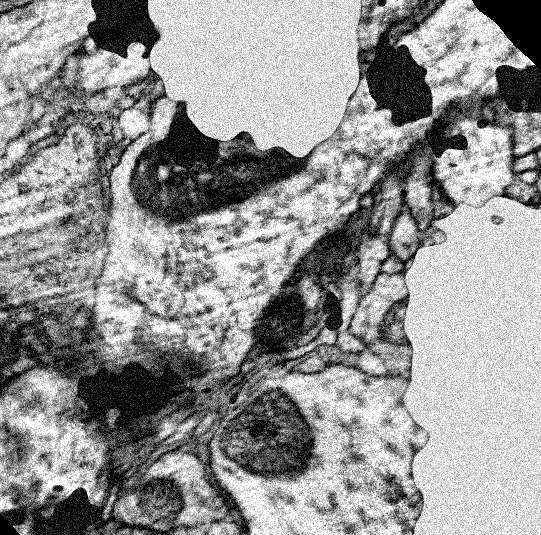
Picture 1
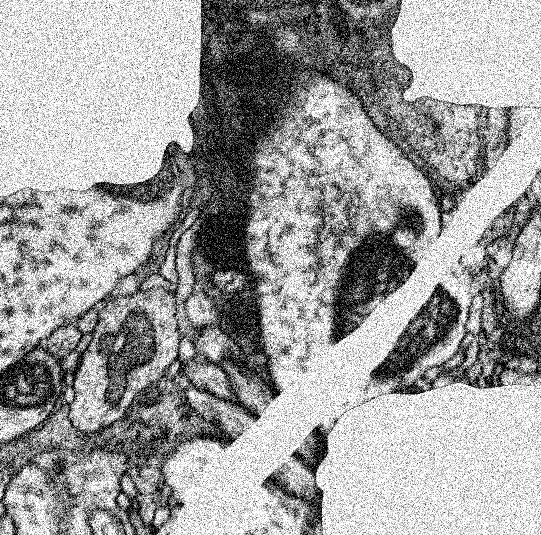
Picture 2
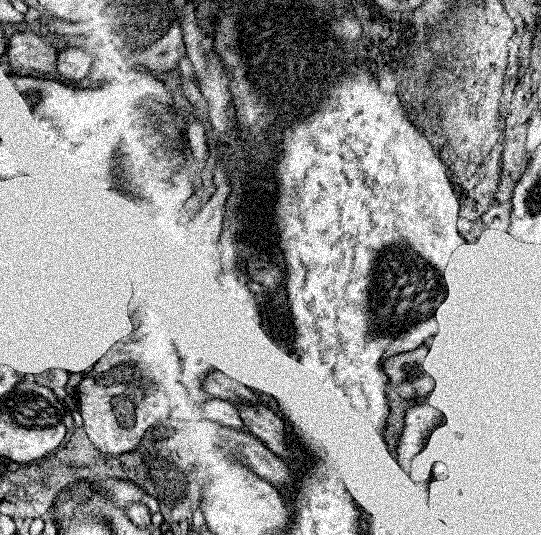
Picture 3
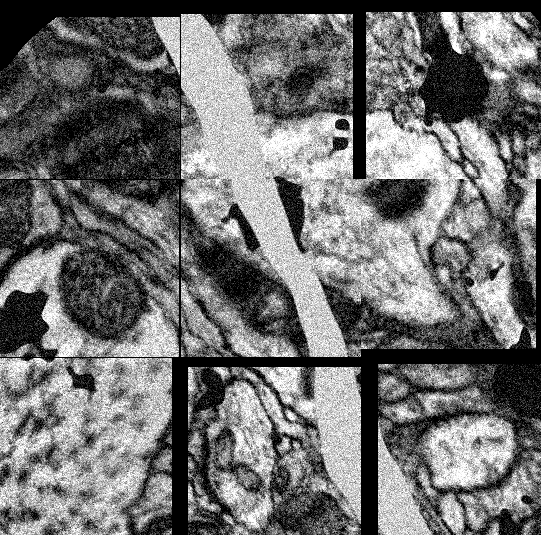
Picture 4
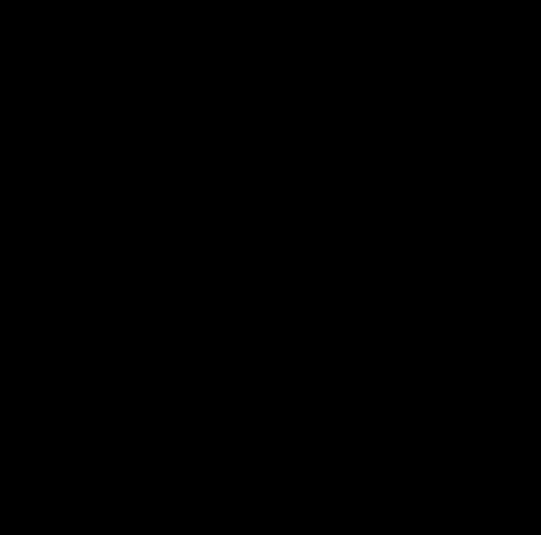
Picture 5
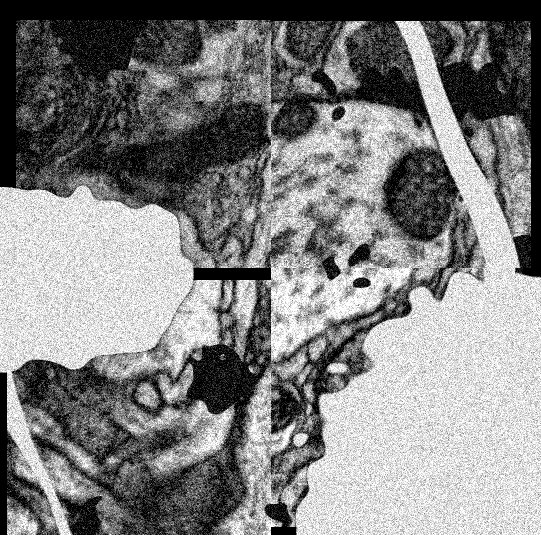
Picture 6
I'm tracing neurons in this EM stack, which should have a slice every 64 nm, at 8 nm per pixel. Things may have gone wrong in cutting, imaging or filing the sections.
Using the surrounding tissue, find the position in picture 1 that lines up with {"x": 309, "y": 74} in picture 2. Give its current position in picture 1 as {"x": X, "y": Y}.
{"x": 106, "y": 329}

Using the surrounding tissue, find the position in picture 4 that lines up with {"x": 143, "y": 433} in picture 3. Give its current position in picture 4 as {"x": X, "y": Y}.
{"x": 272, "y": 488}

